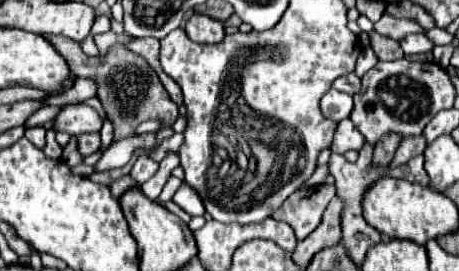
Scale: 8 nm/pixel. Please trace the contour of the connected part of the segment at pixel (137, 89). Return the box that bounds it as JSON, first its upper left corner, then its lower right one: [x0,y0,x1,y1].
[43,35,177,141]

